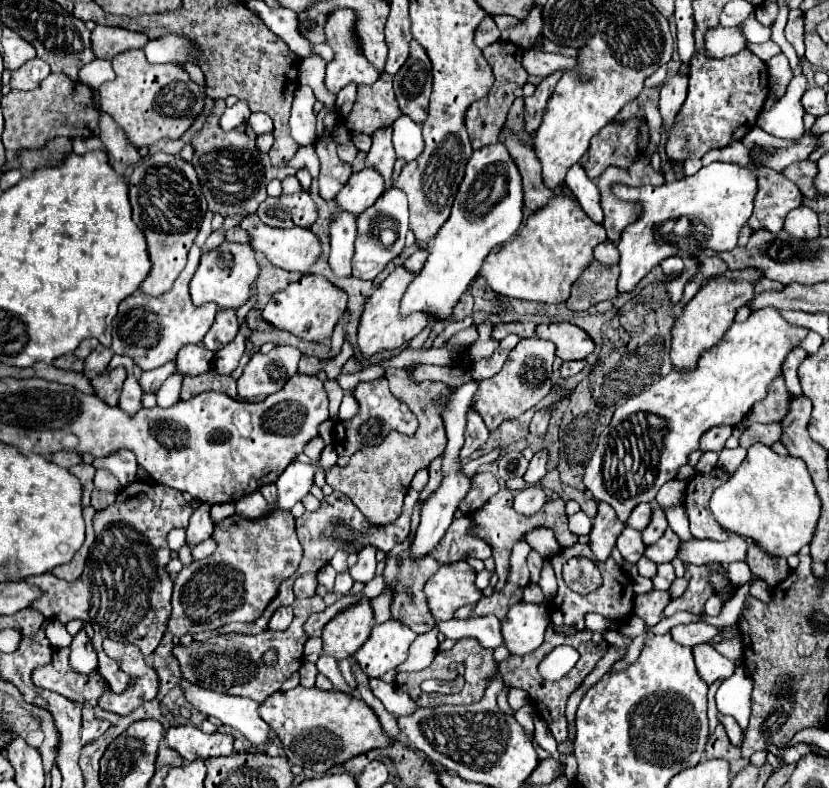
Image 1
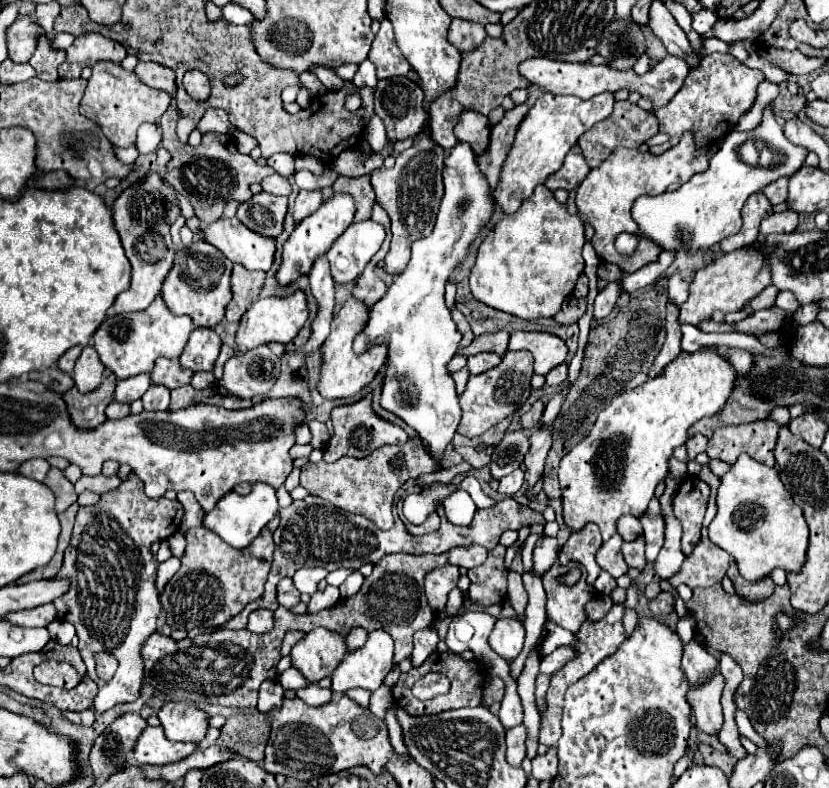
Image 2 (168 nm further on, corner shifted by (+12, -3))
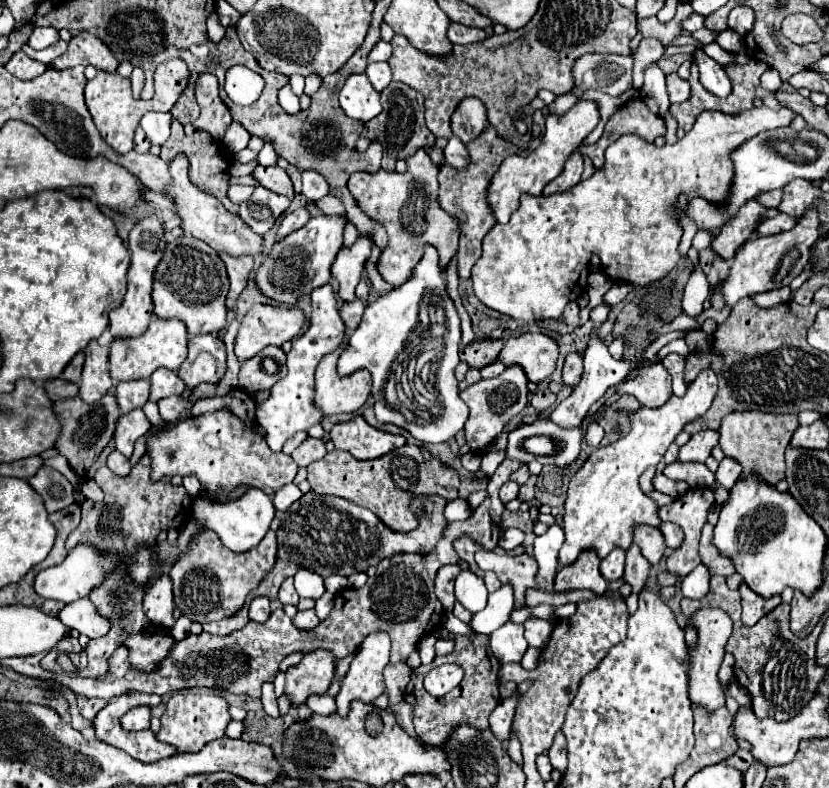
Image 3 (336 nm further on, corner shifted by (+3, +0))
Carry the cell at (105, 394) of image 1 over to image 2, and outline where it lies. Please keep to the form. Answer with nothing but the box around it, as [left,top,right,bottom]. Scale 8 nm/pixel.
[64,372,116,428]

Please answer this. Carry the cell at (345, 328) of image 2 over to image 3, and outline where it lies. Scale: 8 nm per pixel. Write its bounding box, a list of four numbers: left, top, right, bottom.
[313,347,371,417]

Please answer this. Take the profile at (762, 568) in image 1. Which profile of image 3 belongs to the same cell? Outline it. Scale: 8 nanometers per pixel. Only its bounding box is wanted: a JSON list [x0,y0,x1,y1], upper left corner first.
[739,583,781,627]

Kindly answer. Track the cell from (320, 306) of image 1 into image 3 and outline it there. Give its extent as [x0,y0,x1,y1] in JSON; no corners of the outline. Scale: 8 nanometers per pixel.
[235,305,303,361]

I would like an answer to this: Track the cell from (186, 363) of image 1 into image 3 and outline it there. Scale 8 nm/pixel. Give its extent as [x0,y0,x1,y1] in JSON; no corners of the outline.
[149,371,185,403]

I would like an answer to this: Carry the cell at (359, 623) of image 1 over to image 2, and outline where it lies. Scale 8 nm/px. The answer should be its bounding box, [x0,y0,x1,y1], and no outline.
[290,628,346,682]

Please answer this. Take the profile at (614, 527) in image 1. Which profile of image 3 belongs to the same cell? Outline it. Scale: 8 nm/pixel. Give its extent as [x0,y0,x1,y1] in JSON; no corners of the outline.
[553,551,607,595]

